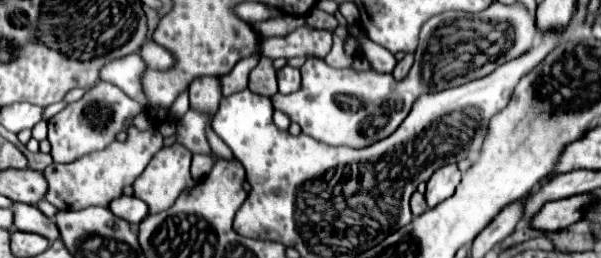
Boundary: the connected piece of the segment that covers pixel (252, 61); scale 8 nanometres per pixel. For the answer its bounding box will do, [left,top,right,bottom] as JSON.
[220,54,260,96]

